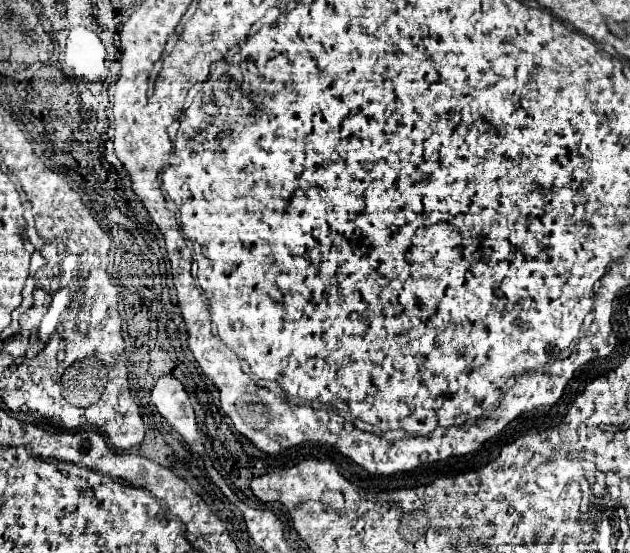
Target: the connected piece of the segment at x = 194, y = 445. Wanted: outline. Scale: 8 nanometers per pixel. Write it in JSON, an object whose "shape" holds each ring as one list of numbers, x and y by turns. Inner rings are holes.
{"shape":[[172,375,162,377,154,385,150,397,152,397,152,403,158,409,158,413,172,425,174,431,178,431,184,437,190,451,204,455,202,437,198,433,196,419,194,419,194,409,190,407,188,393,184,391,182,383,178,379,174,379]]}

